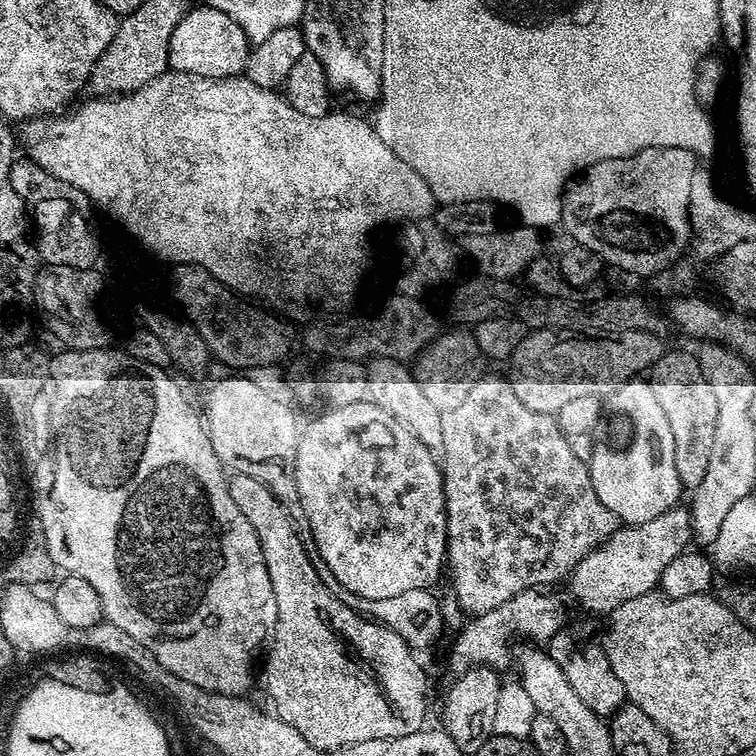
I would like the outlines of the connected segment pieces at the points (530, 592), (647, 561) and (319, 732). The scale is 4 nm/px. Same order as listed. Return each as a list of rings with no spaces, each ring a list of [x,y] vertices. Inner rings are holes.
[[[539,587],[524,588],[518,594],[514,594],[514,598],[502,602],[502,606],[473,615],[469,619],[472,621],[459,629],[461,632],[452,644],[448,664],[453,668],[453,673],[468,672],[472,668],[503,670],[508,664],[508,636],[529,636],[532,639],[529,641],[547,642],[558,635],[569,623],[568,608],[564,605],[562,597],[548,591],[552,590],[541,590]]]
[[[684,506],[666,510],[650,522],[617,527],[605,544],[583,556],[572,569],[572,596],[588,612],[611,614],[621,600],[649,595],[659,585],[662,570],[689,547],[692,539],[692,517]]]
[[[246,474],[229,475],[228,489],[230,490],[230,498],[234,498],[234,506],[238,506],[240,513],[246,517],[246,522],[250,522],[250,526],[254,526],[254,534],[258,534],[258,542],[262,546],[262,558],[266,562],[266,570],[270,574],[270,586],[274,586],[276,626],[272,630],[270,647],[267,649],[267,652],[269,652],[268,661],[266,661],[264,664],[264,684],[266,687],[268,687],[268,696],[270,699],[272,699],[273,706],[276,707],[273,708],[275,715],[279,716],[282,722],[286,722],[292,726],[294,730],[298,730],[298,734],[302,734],[302,738],[306,738],[306,742],[310,742],[310,746],[314,746],[318,750],[322,750],[325,754],[332,753],[335,748],[345,748],[351,744],[357,744],[358,742],[374,742],[375,740],[381,740],[382,738],[402,738],[406,734],[414,734],[415,732],[421,731],[426,724],[424,719],[426,719],[428,716],[428,680],[426,677],[424,677],[423,666],[416,661],[416,656],[410,649],[408,649],[408,644],[412,648],[428,648],[435,642],[436,639],[439,638],[440,631],[442,631],[443,628],[446,628],[442,604],[438,599],[438,596],[436,600],[436,596],[434,594],[435,591],[427,588],[419,588],[418,590],[406,590],[406,594],[398,594],[398,598],[367,600],[366,598],[358,598],[354,594],[350,594],[350,590],[337,587],[335,589],[336,597],[335,594],[332,593],[326,585],[324,585],[325,577],[322,575],[321,569],[319,567],[316,569],[315,566],[312,565],[313,557],[310,555],[310,552],[310,557],[308,557],[308,552],[306,549],[304,549],[304,544],[302,541],[300,541],[300,536],[298,533],[296,533],[296,528],[294,525],[292,525],[291,518],[288,517],[289,509],[285,507],[285,505],[281,504],[280,499],[277,498],[277,496],[275,496],[274,493],[265,486],[265,484],[258,482],[258,478],[250,478]],[[356,612],[369,612],[369,614],[372,615],[378,623],[385,624],[385,626],[388,628],[383,628],[382,625],[375,624],[375,622],[372,620],[363,620],[363,618]],[[324,620],[326,620],[326,622],[330,622],[330,624],[332,624],[336,630],[340,630],[340,632],[342,632],[346,638],[350,638],[350,640],[354,642],[354,646],[358,646],[358,650],[360,650],[360,652],[362,652],[366,658],[370,658],[370,660],[376,664],[376,672],[378,672],[378,676],[380,676],[380,678],[384,680],[384,684],[388,686],[388,692],[380,692],[380,698],[382,698],[382,702],[384,702],[384,706],[386,706],[386,708],[382,708],[382,706],[380,706],[380,702],[378,702],[378,706],[376,706],[374,714],[370,714],[368,710],[360,710],[360,712],[358,712],[358,710],[352,710],[352,708],[350,708],[350,702],[348,702],[348,700],[342,700],[342,696],[344,696],[344,694],[346,694],[346,698],[348,698],[348,690],[344,688],[344,684],[342,684],[342,686],[334,686],[334,684],[338,684],[338,682],[336,682],[336,668],[338,668],[338,664],[336,664],[336,666],[332,666],[332,664],[324,662],[324,660],[328,660],[328,658],[322,658],[322,654],[316,654],[316,660],[318,660],[318,664],[320,664],[320,672],[322,672],[322,680],[320,680],[320,682],[318,682],[318,680],[314,680],[314,644],[318,646],[318,650],[316,650],[316,652],[320,652],[320,638],[318,638],[320,634],[318,634],[318,632],[320,632],[320,622],[324,622]]]

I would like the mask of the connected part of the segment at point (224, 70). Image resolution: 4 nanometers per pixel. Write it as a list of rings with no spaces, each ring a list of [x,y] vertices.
[[[193,6],[182,22],[174,26],[174,34],[170,34],[168,66],[173,72],[202,74],[206,78],[230,78],[243,73],[249,51],[250,41],[238,22],[222,10]]]

